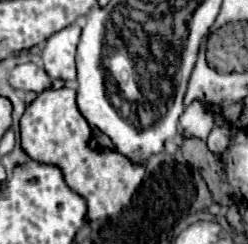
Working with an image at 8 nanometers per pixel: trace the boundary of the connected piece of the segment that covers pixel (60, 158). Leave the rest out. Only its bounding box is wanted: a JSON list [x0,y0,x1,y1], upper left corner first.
[21,87,143,221]

